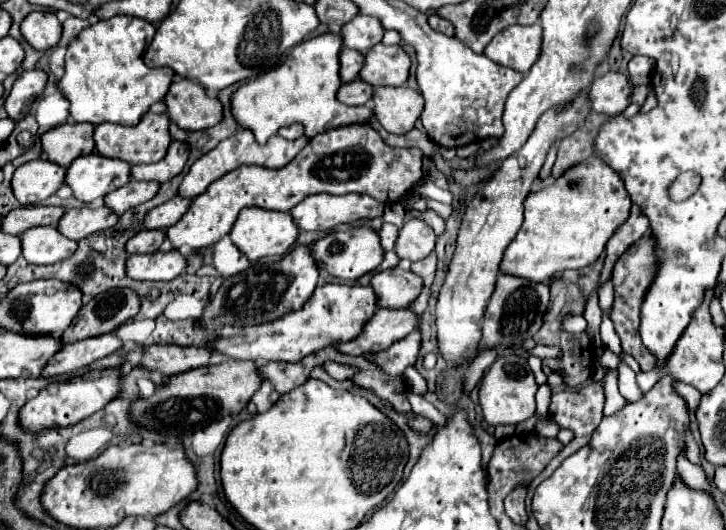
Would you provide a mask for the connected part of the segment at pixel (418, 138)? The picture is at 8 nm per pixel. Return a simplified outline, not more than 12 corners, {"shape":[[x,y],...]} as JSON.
{"shape":[[371,118],[375,128],[389,146],[415,146],[431,156],[437,146],[425,132],[413,128],[407,134],[389,134]]}

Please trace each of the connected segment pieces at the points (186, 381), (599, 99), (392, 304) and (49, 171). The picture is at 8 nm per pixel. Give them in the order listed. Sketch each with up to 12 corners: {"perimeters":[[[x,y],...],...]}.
{"perimeters":[[[251,360],[171,376],[129,418],[191,436],[239,414],[259,386]],[[607,72],[589,88],[591,110],[607,116],[629,106],[629,80]],[[391,268],[371,278],[377,308],[407,308],[421,292],[411,270]],[[37,158],[15,170],[19,204],[39,204],[65,182],[63,166]]]}

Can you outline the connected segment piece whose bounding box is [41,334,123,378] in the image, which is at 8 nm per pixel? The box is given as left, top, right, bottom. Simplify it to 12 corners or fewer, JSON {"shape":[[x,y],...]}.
{"shape":[[113,334],[81,340],[51,356],[41,378],[69,374],[117,352]]}

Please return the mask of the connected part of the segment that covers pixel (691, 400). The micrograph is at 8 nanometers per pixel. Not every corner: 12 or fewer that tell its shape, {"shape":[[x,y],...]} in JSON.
{"shape":[[683,382],[673,390],[687,402],[689,410],[699,406],[699,392]]}

